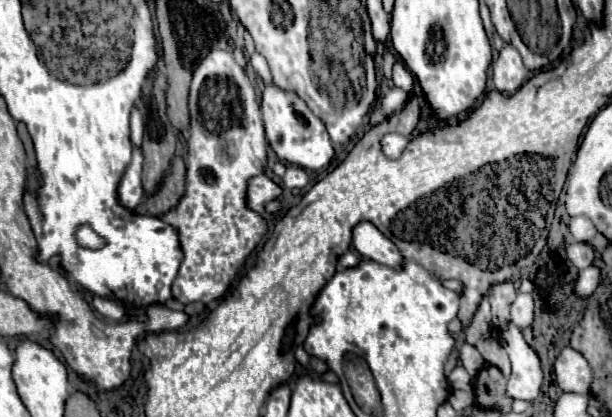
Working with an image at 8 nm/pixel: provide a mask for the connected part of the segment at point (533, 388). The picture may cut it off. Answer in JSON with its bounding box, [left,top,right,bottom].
[500,324,544,400]

